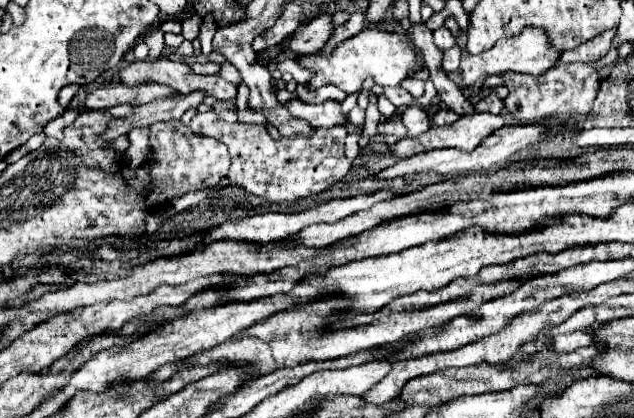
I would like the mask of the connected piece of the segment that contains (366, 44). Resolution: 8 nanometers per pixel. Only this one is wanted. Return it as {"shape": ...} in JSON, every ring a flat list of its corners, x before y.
{"shape":[[365,29,359,35,345,39,331,53,315,53,315,55,297,55,299,65,309,69,313,77,309,79,309,89,315,91,323,85,335,85,345,93,361,91,363,81,371,77,377,85,399,85,405,77,409,77,417,69,417,51,407,35,389,33,381,29]]}

